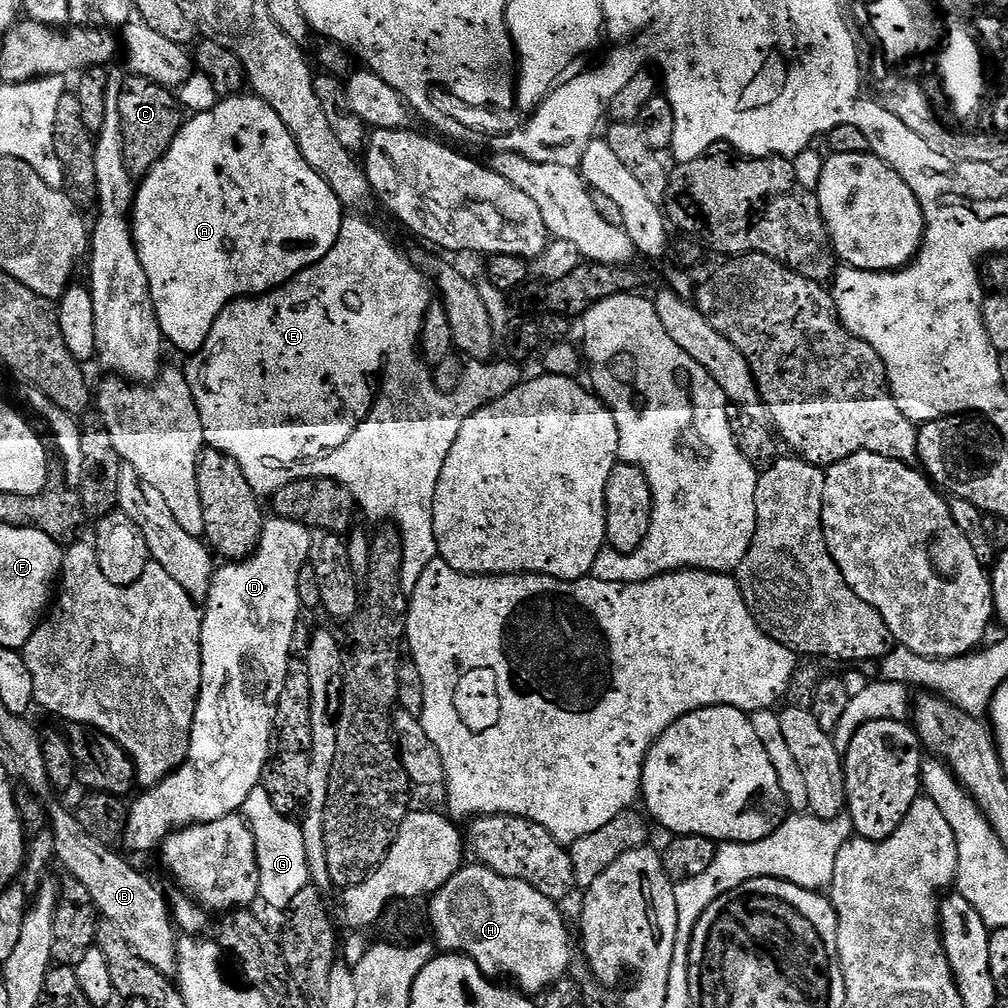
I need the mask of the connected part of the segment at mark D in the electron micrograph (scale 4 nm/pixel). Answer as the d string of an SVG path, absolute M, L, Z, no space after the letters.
M268 518L264 521L264 529L260 532L260 543L257 544L255 552L246 560L239 562L224 562L213 571L212 581L208 587L208 595L202 604L202 615L200 617L200 654L202 656L202 686L198 694L198 702L194 710L194 718L192 719L192 729L190 730L190 740L188 742L188 754L183 764L171 772L165 780L160 781L155 788L141 791L140 797L128 808L128 820L124 824L124 835L122 844L125 844L132 852L148 852L159 849L161 843L174 831L188 827L189 824L205 824L206 822L214 822L221 820L227 816L239 813L246 798L250 792L262 784L265 771L268 767L270 753L272 750L272 717L273 709L260 708L260 704L252 704L252 700L248 691L246 691L246 670L240 666L240 656L244 656L244 652L248 652L248 648L252 648L252 652L265 652L273 661L280 660L288 652L288 644L292 644L296 640L296 623L300 620L302 609L300 599L298 598L298 578L300 572L308 563L308 555L310 554L310 542L312 541L312 532L305 524L299 524L293 520L281 520L279 518Z

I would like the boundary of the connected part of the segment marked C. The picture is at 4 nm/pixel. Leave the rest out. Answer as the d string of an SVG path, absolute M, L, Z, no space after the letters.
M135 74L118 84L118 118L122 118L122 162L133 178L143 178L166 154L182 127L182 108L169 89Z

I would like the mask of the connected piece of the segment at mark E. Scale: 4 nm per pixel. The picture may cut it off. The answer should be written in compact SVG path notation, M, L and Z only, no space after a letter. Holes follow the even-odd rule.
M348 214L345 215L344 221L342 222L342 230L338 234L338 242L334 242L334 246L330 250L330 254L326 254L326 258L322 258L314 266L310 266L306 270L302 270L294 278L290 278L286 281L281 288L273 288L271 292L265 292L263 296L245 296L242 300L233 300L231 304L225 306L222 310L222 314L218 314L218 318L214 322L214 326L210 330L210 334L206 338L206 342L197 350L197 352L191 353L187 357L188 365L183 365L182 371L186 382L190 386L190 394L194 398L194 402L198 406L198 414L202 418L202 426L204 427L204 442L209 449L225 452L230 458L234 458L234 462L238 462L238 466L242 470L242 474L246 478L246 482L250 482L250 486L255 490L256 495L261 498L271 497L272 493L282 490L282 486L286 486L290 482L295 480L333 480L338 482L342 486L346 486L346 490L350 490L350 494L355 498L359 511L364 512L372 520L380 520L376 522L391 522L396 529L400 532L400 538L402 540L402 570L400 571L400 581L402 582L402 590L406 594L410 594L414 590L414 586L418 586L418 578L422 578L422 570L426 570L426 566L430 566L430 562L434 562L438 559L438 553L436 550L436 539L434 538L434 490L438 486L438 478L442 474L442 466L446 462L446 458L450 454L450 446L454 446L454 438L458 438L458 430L462 430L462 422L466 422L466 418L471 412L476 412L480 408L484 408L490 402L494 402L498 398L505 397L506 394L512 389L516 389L518 385L522 384L524 381L524 374L522 374L521 368L523 368L517 361L511 361L507 358L500 358L500 361L491 360L491 361L469 361L466 366L466 371L461 377L459 386L455 388L452 392L439 392L436 389L436 384L432 380L432 372L430 371L429 365L425 364L421 355L420 355L420 331L422 330L422 322L424 321L424 315L428 309L429 304L433 303L434 296L430 291L430 284L424 281L424 276L399 252L398 249L392 245L392 240L383 232L380 228L375 228L368 220L363 220L362 217L356 216L360 214ZM376 372L380 376L380 384L384 384L384 390L382 390L382 396L380 396L380 402L376 406L376 410L372 412L372 416L368 418L366 424L360 424L360 428L354 432L354 428L350 432L344 434L344 428L342 428L342 410L350 408L350 414L354 414L354 396L358 394L364 394L370 384L370 390L376 388Z

